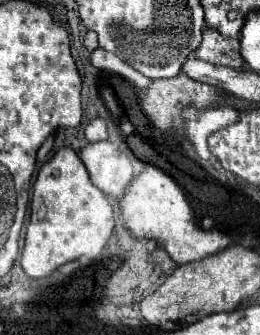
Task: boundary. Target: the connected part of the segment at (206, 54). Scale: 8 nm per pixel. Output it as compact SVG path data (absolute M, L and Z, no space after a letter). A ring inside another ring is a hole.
M204 28L204 38L202 38L200 48L196 50L196 56L200 60L222 64L222 66L236 68L236 70L244 66L244 60L240 56L238 38L222 36L216 28Z

